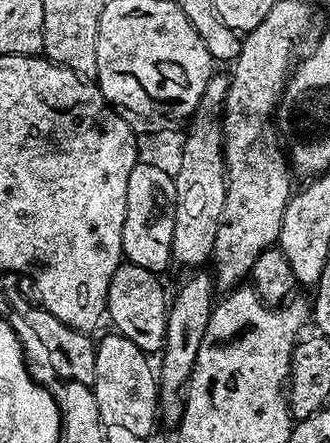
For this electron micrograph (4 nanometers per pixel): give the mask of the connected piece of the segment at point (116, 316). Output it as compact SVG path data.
M122 261L121 265L115 268L115 276L111 276L111 284L107 288L105 313L108 321L113 321L112 329L127 340L131 340L131 344L138 346L147 356L160 355L165 348L170 299L167 294L165 298L165 286L160 282L161 280L158 275L151 273L147 268L139 268L139 264Z

